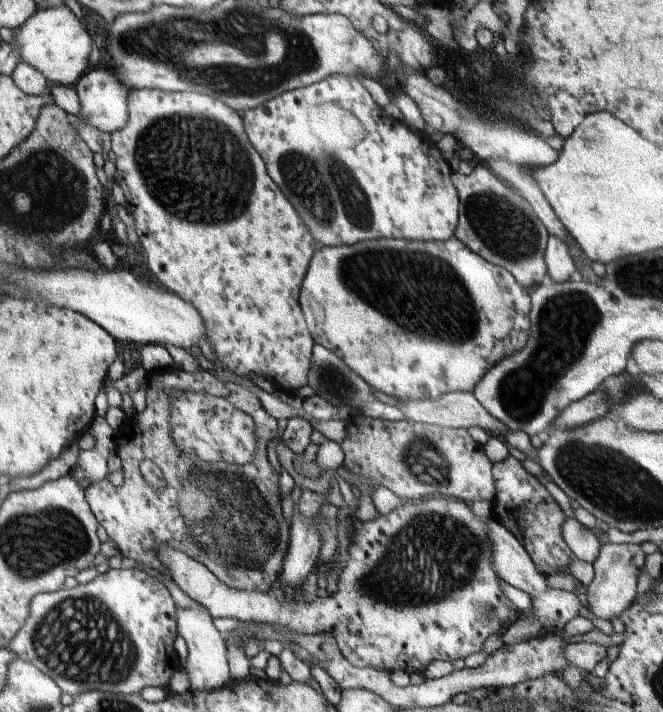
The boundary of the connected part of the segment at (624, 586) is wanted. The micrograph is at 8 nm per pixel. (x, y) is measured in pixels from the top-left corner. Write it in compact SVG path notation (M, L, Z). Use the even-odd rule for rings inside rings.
M639 544L602 545L598 558L593 562L595 577L587 588L587 600L592 614L597 618L609 620L616 629L620 627L620 616L635 600L638 575L643 570L645 552Z

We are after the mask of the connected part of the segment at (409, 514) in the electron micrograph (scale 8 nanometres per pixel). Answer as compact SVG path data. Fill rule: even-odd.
M434 496L416 501L405 501L404 506L400 506L388 512L388 514L380 515L374 521L363 523L360 530L360 536L357 543L352 543L352 549L348 550L350 557L346 566L343 568L339 589L326 599L318 598L310 604L304 602L302 596L298 596L293 600L285 599L278 594L271 592L244 591L234 587L229 587L224 583L212 570L204 563L188 556L184 551L176 550L175 547L161 546L160 558L163 565L167 569L169 576L192 600L196 600L198 604L205 606L213 617L238 618L246 623L270 623L278 624L282 627L287 626L294 632L299 632L302 636L314 635L318 633L333 634L338 643L340 652L348 659L348 662L355 664L357 667L372 667L373 669L404 670L408 674L414 671L412 668L412 660L420 662L420 664L431 664L435 661L452 661L455 658L466 658L470 654L476 654L482 650L482 642L492 636L492 634L504 635L511 624L518 620L520 614L514 611L512 602L504 595L500 584L498 583L499 575L494 569L494 543L490 538L490 524L484 518L479 518L472 512L470 504L452 497Z

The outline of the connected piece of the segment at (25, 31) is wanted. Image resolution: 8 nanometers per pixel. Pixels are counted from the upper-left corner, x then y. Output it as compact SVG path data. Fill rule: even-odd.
M66 5L48 7L45 10L38 8L18 30L17 43L21 60L36 67L50 84L73 86L92 67L90 52L92 43L97 43L97 38Z

